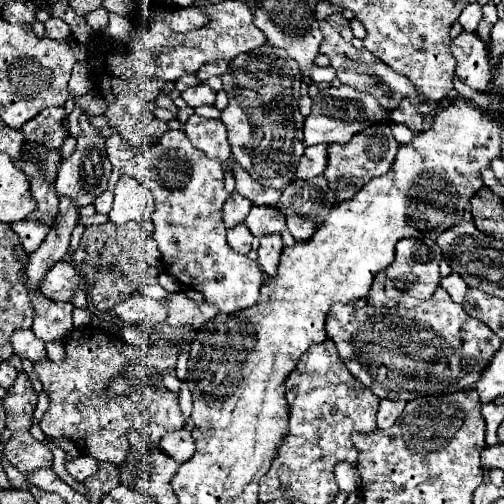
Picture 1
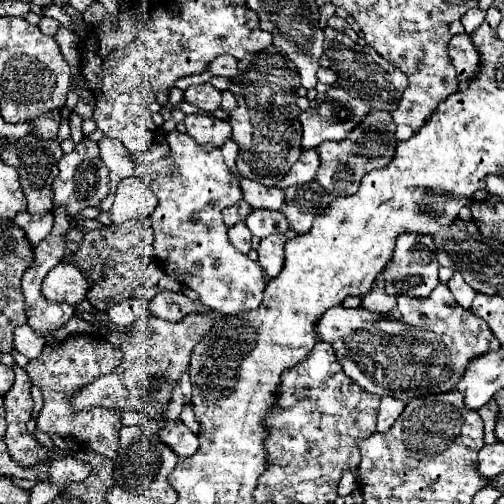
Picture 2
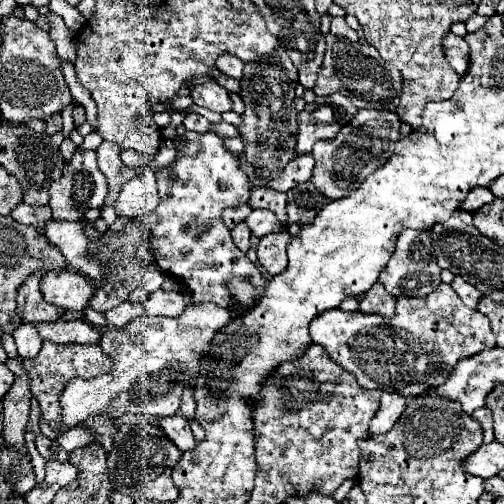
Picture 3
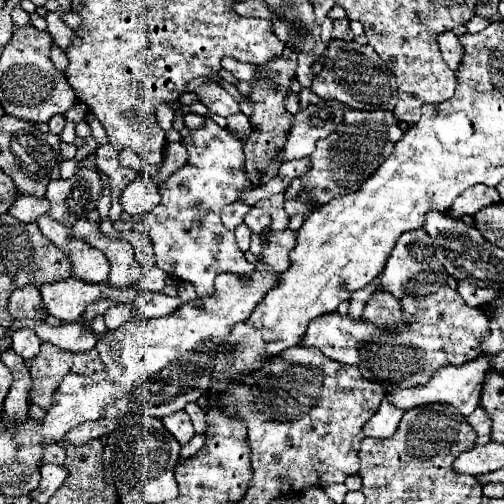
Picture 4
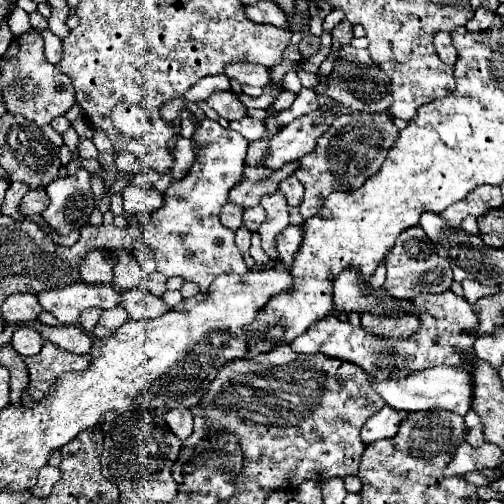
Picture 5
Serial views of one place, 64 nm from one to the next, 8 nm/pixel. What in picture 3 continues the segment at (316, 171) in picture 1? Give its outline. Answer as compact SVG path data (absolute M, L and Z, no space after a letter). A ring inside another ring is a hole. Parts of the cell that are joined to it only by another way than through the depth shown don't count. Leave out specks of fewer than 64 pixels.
M304 154L302 158L298 156L286 166L286 170L282 172L280 178L276 178L276 180L272 180L272 184L268 184L268 188L276 190L276 192L288 192L298 182L306 182L312 176L312 168L314 168L314 158L310 154Z

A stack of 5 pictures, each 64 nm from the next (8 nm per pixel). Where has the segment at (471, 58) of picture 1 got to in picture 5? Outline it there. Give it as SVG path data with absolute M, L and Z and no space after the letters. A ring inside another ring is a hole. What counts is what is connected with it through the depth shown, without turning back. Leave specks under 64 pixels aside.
M438 32L434 36L434 48L440 56L440 60L448 66L452 66L456 62L456 48L452 46L452 40L450 40L450 34L448 32Z

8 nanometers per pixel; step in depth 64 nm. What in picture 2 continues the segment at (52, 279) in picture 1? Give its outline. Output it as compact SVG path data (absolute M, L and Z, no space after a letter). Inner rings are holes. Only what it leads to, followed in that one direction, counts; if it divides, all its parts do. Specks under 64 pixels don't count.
M60 262L58 266L54 266L42 282L44 298L48 298L50 302L66 302L66 304L72 304L74 308L82 300L86 300L88 288L90 284L86 276L76 266L66 262Z

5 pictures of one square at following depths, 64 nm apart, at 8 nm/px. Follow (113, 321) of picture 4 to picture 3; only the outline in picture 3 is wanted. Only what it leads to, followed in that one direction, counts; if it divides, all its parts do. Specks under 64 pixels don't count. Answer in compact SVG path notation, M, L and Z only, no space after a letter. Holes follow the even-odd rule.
M122 302L120 306L106 312L106 322L112 328L122 328L126 322L144 316L144 306L140 302Z

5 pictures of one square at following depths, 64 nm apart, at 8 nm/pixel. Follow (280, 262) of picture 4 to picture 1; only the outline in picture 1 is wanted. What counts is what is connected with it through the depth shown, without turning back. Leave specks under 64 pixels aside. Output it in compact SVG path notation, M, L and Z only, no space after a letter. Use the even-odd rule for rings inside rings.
M270 234L270 236L260 238L258 264L268 276L276 276L282 248L284 248L284 244L282 244L282 236L280 234Z

